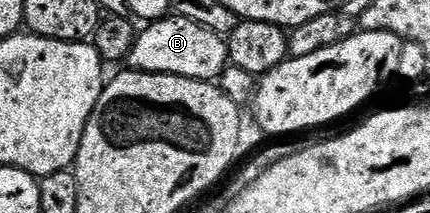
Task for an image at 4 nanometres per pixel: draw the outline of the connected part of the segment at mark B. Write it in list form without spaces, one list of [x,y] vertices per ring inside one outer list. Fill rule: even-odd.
[[[168,17],[148,23],[136,34],[126,62],[136,71],[153,71],[156,75],[180,75],[186,79],[218,80],[229,65],[224,36],[191,20]]]

